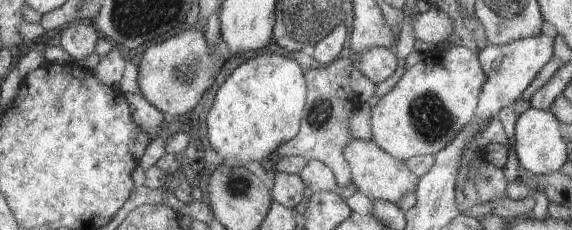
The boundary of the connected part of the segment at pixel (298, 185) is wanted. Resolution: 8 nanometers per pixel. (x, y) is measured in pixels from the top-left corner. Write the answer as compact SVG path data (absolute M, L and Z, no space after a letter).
M275 172L270 186L275 202L291 209L304 200L304 190L307 188L299 174L286 172Z

